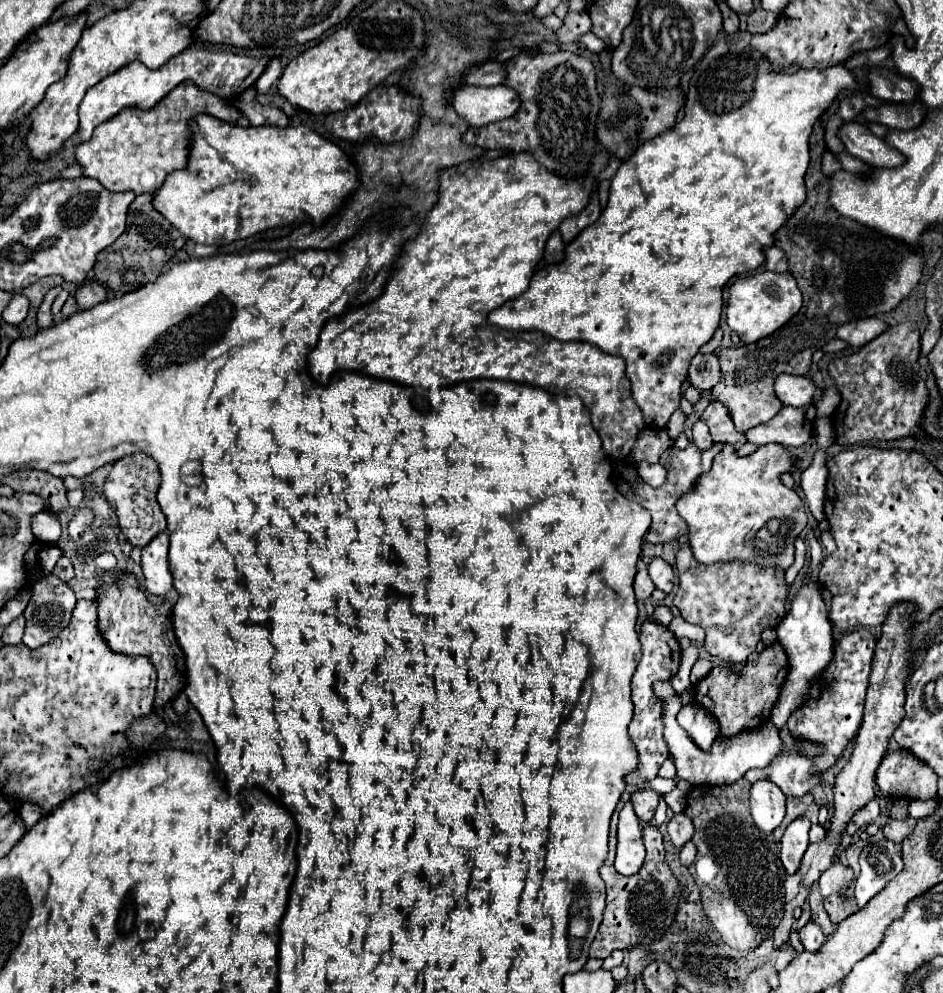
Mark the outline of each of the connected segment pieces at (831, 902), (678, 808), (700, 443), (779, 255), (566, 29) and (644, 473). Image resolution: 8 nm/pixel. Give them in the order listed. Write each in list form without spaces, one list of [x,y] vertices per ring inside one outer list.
[[[827,897],[823,899],[823,905],[833,923],[841,923],[843,919],[847,919],[853,913],[849,907],[849,901],[843,901],[841,897]]]
[[[675,787],[671,793],[663,795],[663,799],[665,799],[665,801],[667,801],[667,805],[673,809],[673,813],[681,813],[681,811],[683,811],[683,807],[685,807],[685,793],[683,793],[683,791],[679,791],[677,787]]]
[[[697,421],[693,425],[693,443],[699,447],[699,449],[707,449],[713,445],[711,441],[711,435],[709,435],[709,427],[703,423],[703,421]]]
[[[767,247],[765,249],[765,269],[783,273],[787,271],[787,257],[779,247]]]
[[[571,11],[571,13],[567,13],[567,17],[563,21],[563,27],[559,31],[555,31],[555,37],[561,47],[569,47],[569,45],[577,43],[577,39],[587,31],[591,31],[589,15],[585,11],[579,11],[579,13]]]
[[[641,461],[641,463],[637,465],[637,471],[639,471],[641,479],[643,479],[647,485],[651,485],[651,487],[663,485],[663,479],[665,479],[665,475],[667,475],[661,465],[651,465],[651,463],[647,463],[647,461]]]

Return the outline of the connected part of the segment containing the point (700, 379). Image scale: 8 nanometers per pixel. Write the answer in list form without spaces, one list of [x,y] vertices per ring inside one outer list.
[[[697,353],[689,367],[689,385],[705,393],[719,381],[719,361],[715,355]]]

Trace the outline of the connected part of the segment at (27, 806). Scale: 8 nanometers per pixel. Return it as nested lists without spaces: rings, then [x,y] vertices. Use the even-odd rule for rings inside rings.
[[[23,803],[19,807],[19,817],[23,819],[25,823],[25,829],[29,831],[41,817],[43,817],[43,811],[37,807],[37,805],[31,805],[31,803]]]

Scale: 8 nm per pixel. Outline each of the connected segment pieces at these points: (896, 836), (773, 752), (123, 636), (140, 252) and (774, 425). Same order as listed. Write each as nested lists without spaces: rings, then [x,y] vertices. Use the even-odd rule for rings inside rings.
[[[907,817],[907,821],[889,821],[885,827],[883,827],[883,833],[897,845],[901,845],[901,841],[911,835],[913,827],[915,827],[915,819],[913,817]]]
[[[679,695],[667,697],[667,699],[663,699],[663,705],[665,705],[665,717],[663,717],[665,741],[669,745],[671,757],[675,759],[677,777],[685,779],[693,785],[727,785],[727,783],[733,783],[733,781],[741,779],[745,771],[763,769],[763,767],[771,765],[771,761],[775,757],[779,757],[779,753],[783,753],[785,745],[783,745],[775,725],[771,725],[771,721],[767,721],[767,725],[761,725],[761,729],[751,729],[747,733],[739,733],[739,737],[717,737],[715,745],[711,747],[711,753],[703,753],[695,745],[695,741],[691,741],[691,737],[687,737],[687,733],[683,733],[683,729],[677,725],[677,713],[683,707],[681,697]]]
[[[103,575],[99,599],[99,629],[107,639],[109,647],[115,653],[125,655],[147,655],[157,669],[157,697],[155,709],[163,707],[169,699],[173,699],[185,685],[185,655],[177,643],[171,623],[171,607],[165,601],[163,605],[153,605],[143,591],[139,589],[135,577],[125,575],[121,579],[111,579]],[[113,581],[113,583],[111,583]]]
[[[143,193],[137,195],[135,201],[131,203],[131,209],[127,213],[127,229],[125,233],[107,249],[99,251],[97,263],[93,267],[95,281],[115,295],[125,295],[135,289],[141,289],[149,283],[153,283],[163,271],[165,265],[171,261],[171,257],[185,245],[185,237],[153,207],[153,193]],[[151,247],[153,249],[163,249],[163,261],[153,261],[151,257]]]
[[[815,405],[805,407],[783,407],[771,421],[755,425],[749,429],[747,441],[753,445],[783,443],[783,445],[803,445],[813,435]]]

